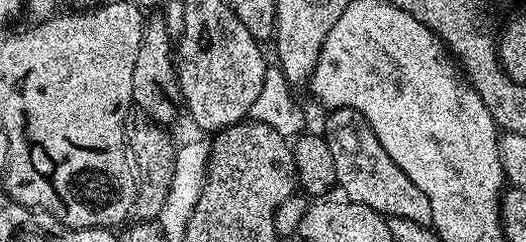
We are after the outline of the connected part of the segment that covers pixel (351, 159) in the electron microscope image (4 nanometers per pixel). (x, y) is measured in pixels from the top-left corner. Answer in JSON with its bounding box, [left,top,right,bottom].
[325,109,433,225]

